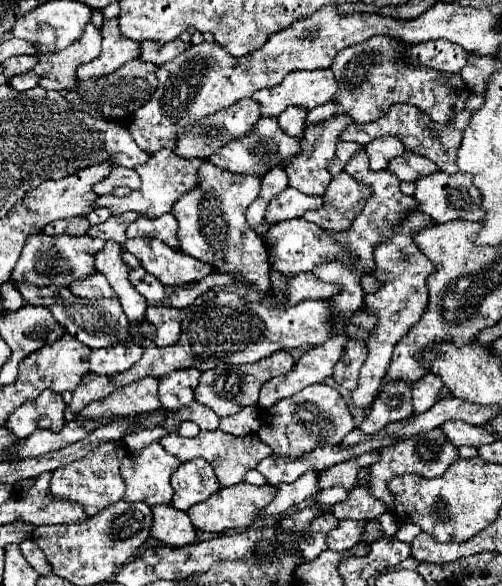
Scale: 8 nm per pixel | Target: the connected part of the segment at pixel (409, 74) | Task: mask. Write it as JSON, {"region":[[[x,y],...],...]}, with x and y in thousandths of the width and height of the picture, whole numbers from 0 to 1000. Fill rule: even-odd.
{"region":[[[741,63],[665,97],[661,125],[673,142],[665,172],[614,189],[614,213],[629,213],[665,196],[693,196],[709,210],[741,210],[757,203],[781,179],[813,176],[853,193],[873,210],[892,210],[900,196],[924,186],[936,155],[912,125],[880,125],[853,114],[825,114],[797,104],[809,73],[777,63]]]}

